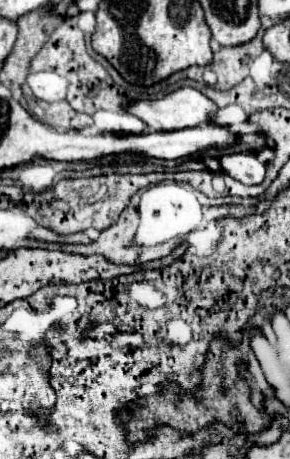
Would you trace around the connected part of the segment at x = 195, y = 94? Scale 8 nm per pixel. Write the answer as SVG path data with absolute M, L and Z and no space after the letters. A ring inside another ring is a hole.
M180 87L162 99L138 99L126 103L124 109L142 119L152 131L174 131L210 121L210 113L216 111L216 105L198 89Z

